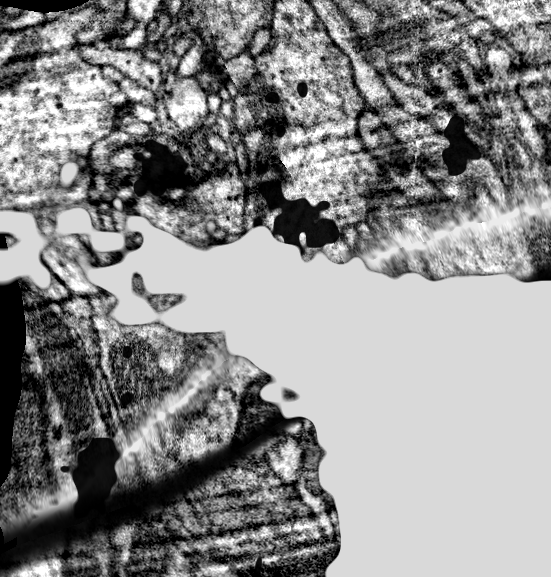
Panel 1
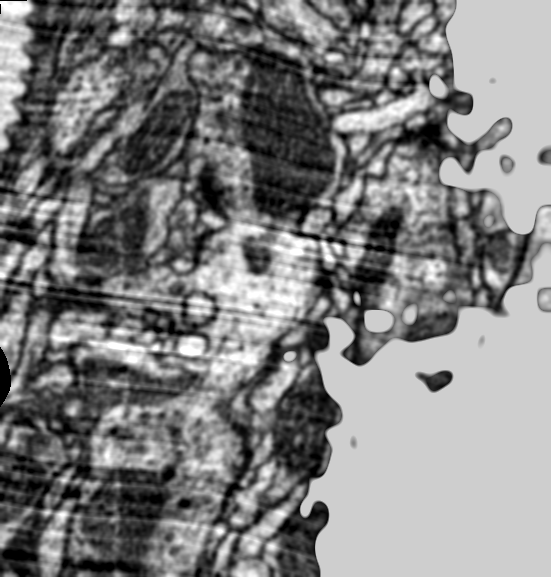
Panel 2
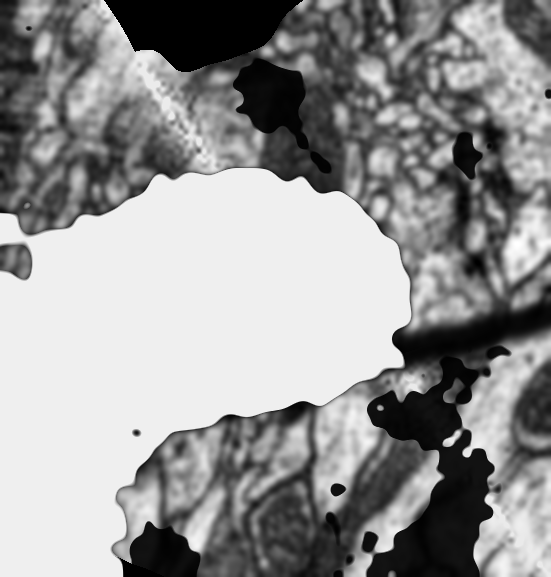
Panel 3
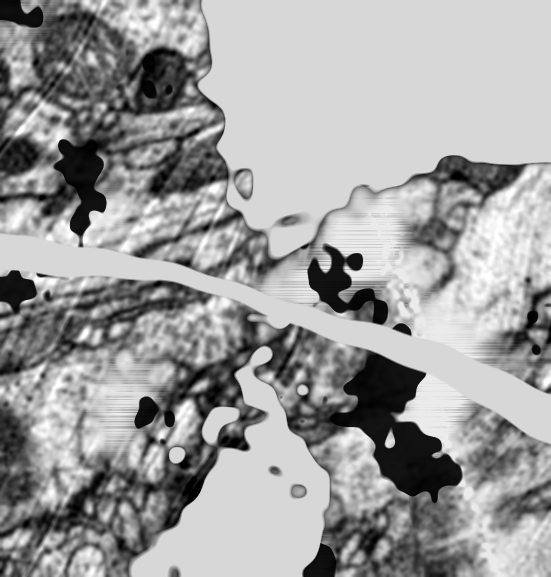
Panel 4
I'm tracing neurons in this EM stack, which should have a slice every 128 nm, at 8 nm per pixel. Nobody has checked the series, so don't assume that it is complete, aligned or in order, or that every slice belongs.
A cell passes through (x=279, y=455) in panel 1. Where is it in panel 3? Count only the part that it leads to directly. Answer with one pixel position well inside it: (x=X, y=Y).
(x=199, y=526)

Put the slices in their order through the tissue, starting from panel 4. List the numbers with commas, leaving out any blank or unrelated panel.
4, 2, 3, 1

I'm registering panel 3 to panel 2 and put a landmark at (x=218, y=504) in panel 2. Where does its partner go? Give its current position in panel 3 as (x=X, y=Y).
(x=209, y=453)

